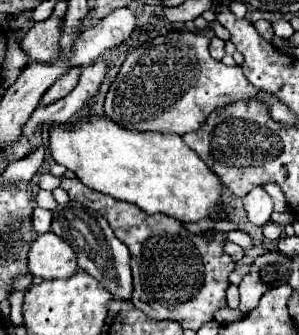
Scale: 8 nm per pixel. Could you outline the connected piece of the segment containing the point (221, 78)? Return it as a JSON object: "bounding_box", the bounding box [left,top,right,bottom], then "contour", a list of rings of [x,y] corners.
{"bounding_box":[104,32,256,136],"contour":[[[168,32],[166,36],[144,42],[142,46],[144,48],[134,48],[126,56],[116,80],[110,84],[106,94],[108,100],[104,100],[106,116],[124,128],[140,132],[172,132],[184,136],[186,132],[198,130],[216,108],[222,108],[240,98],[256,96],[256,88],[246,80],[240,66],[226,66],[208,54],[208,38],[202,34]]]}

